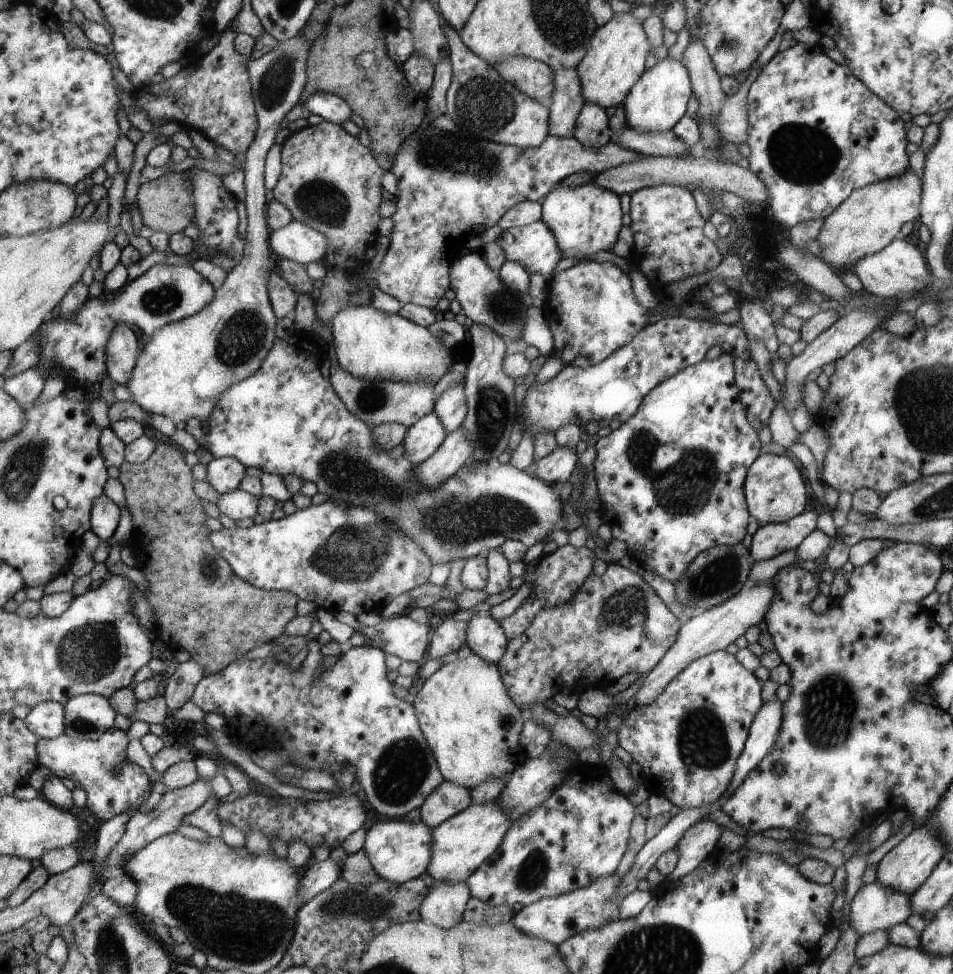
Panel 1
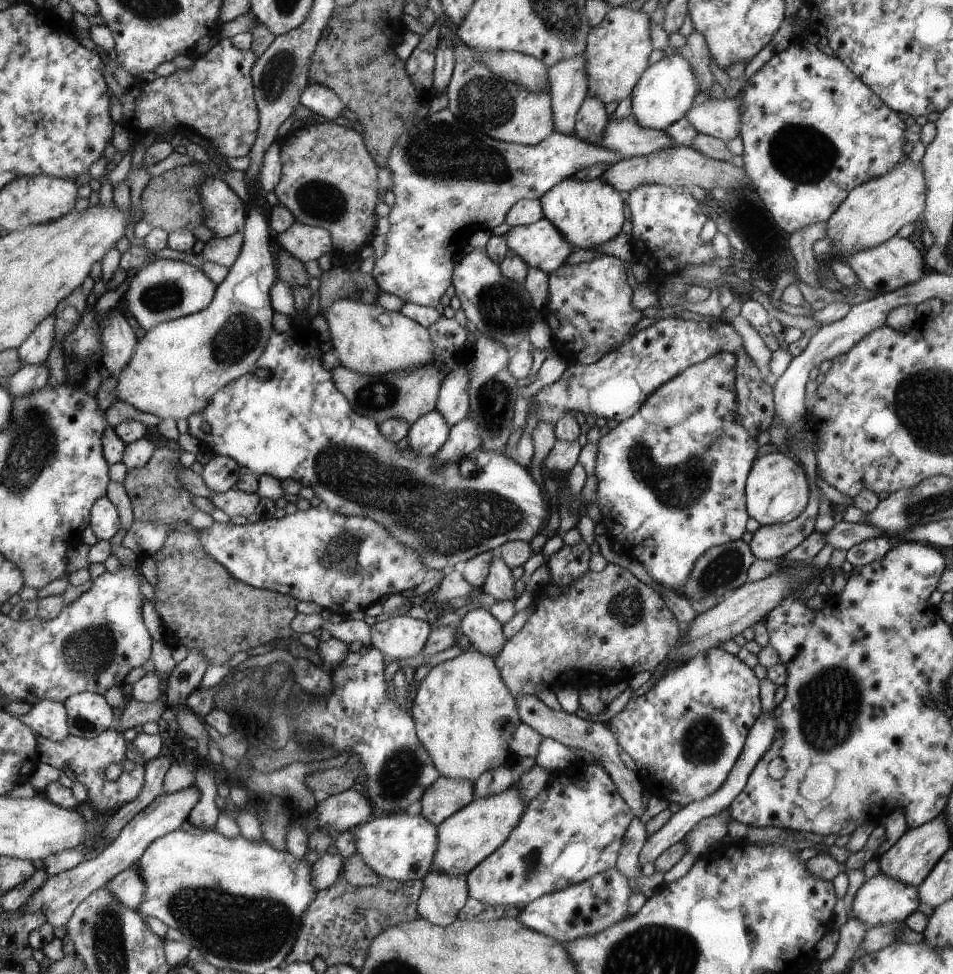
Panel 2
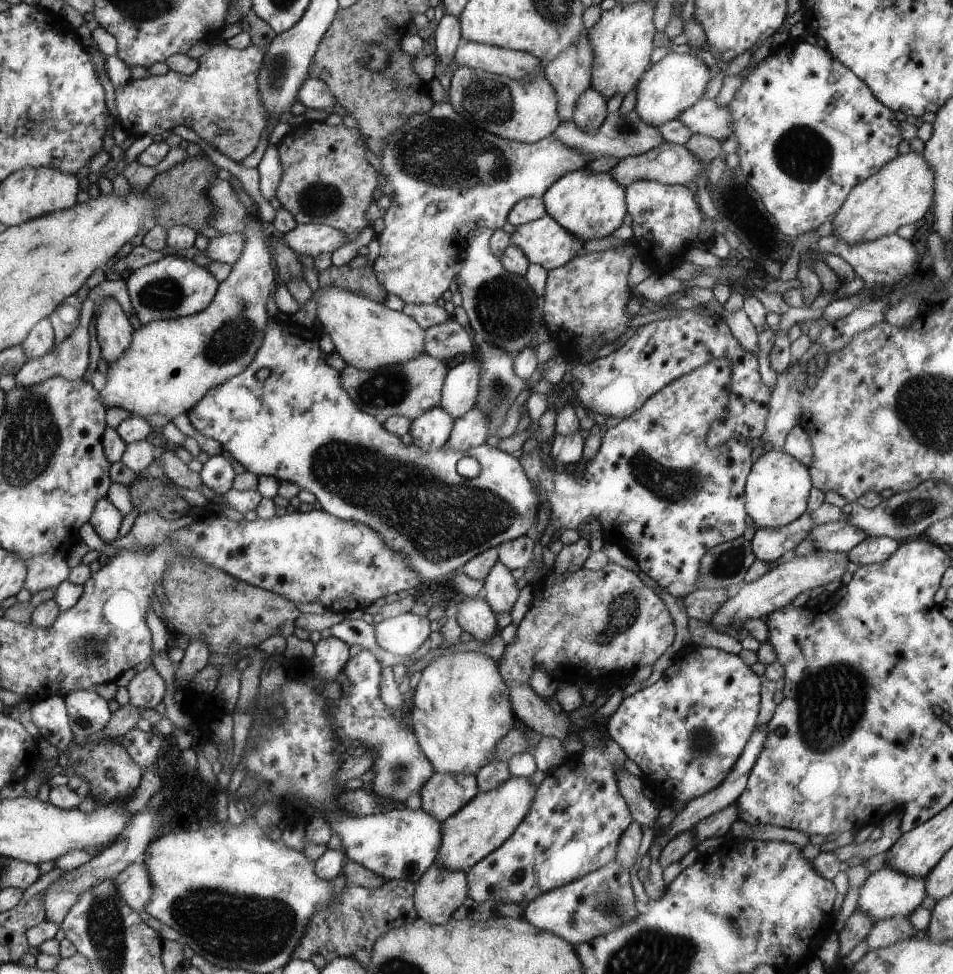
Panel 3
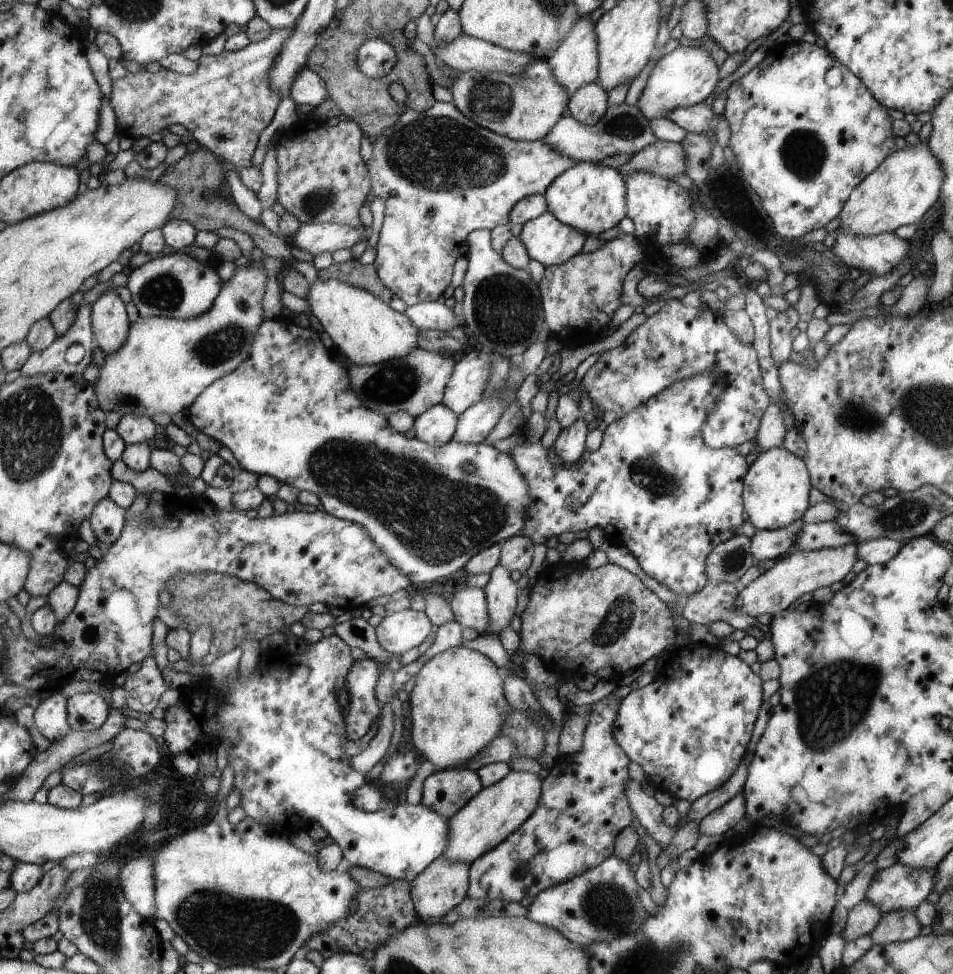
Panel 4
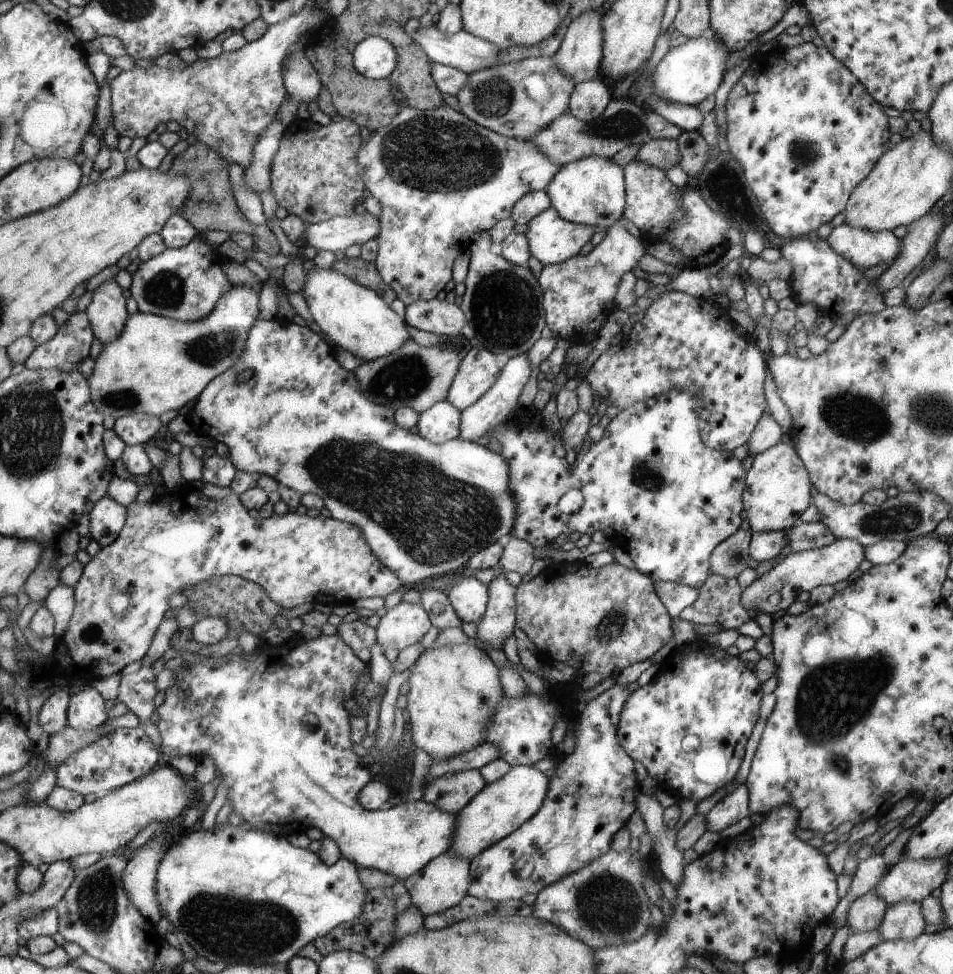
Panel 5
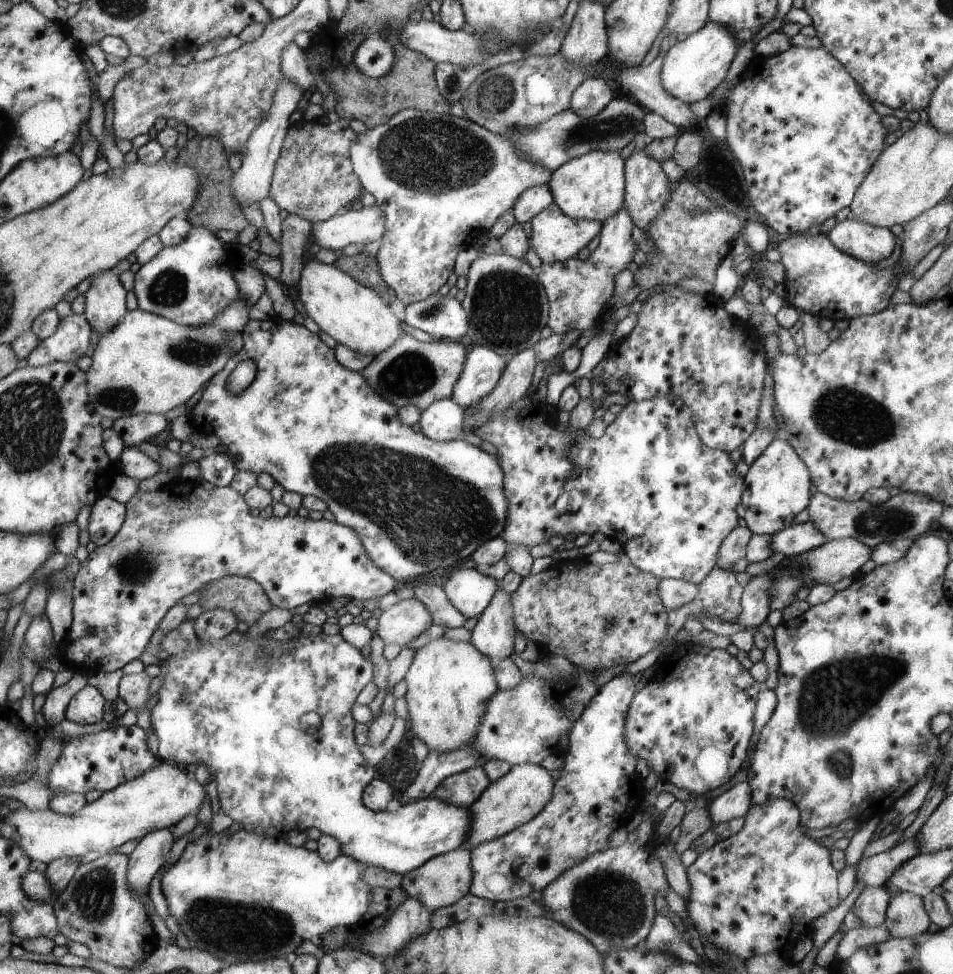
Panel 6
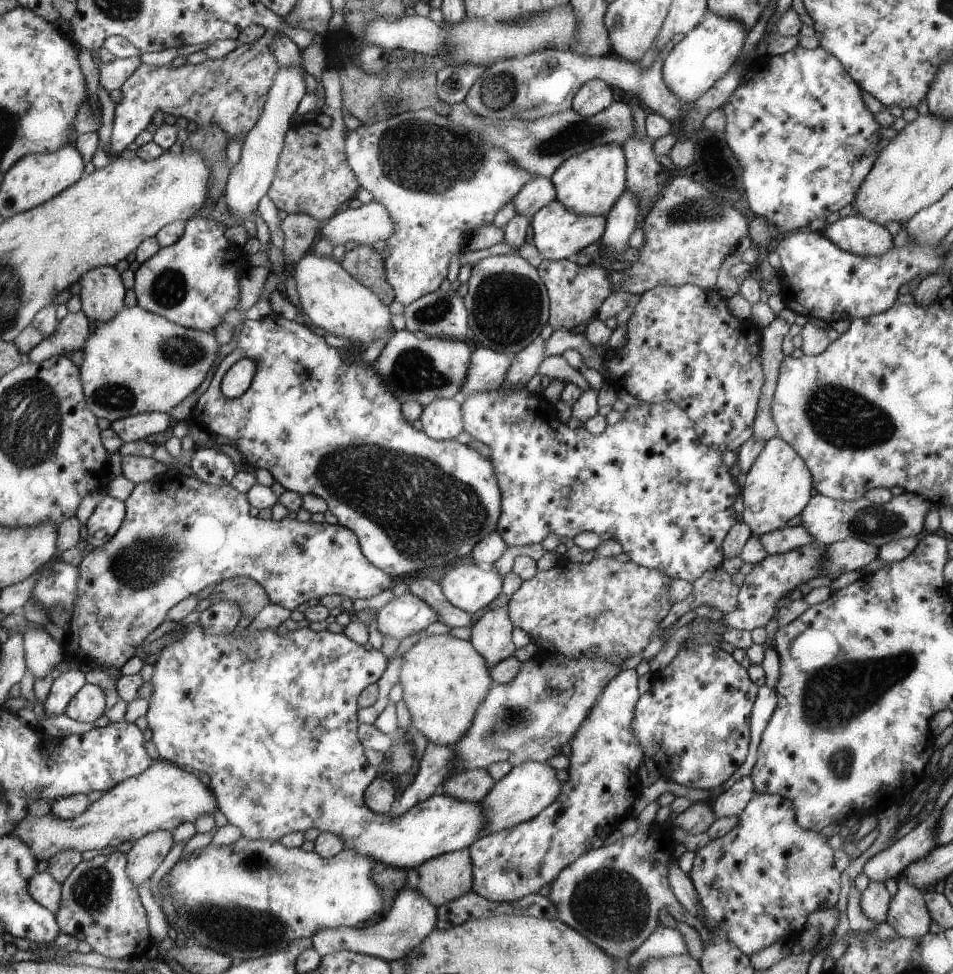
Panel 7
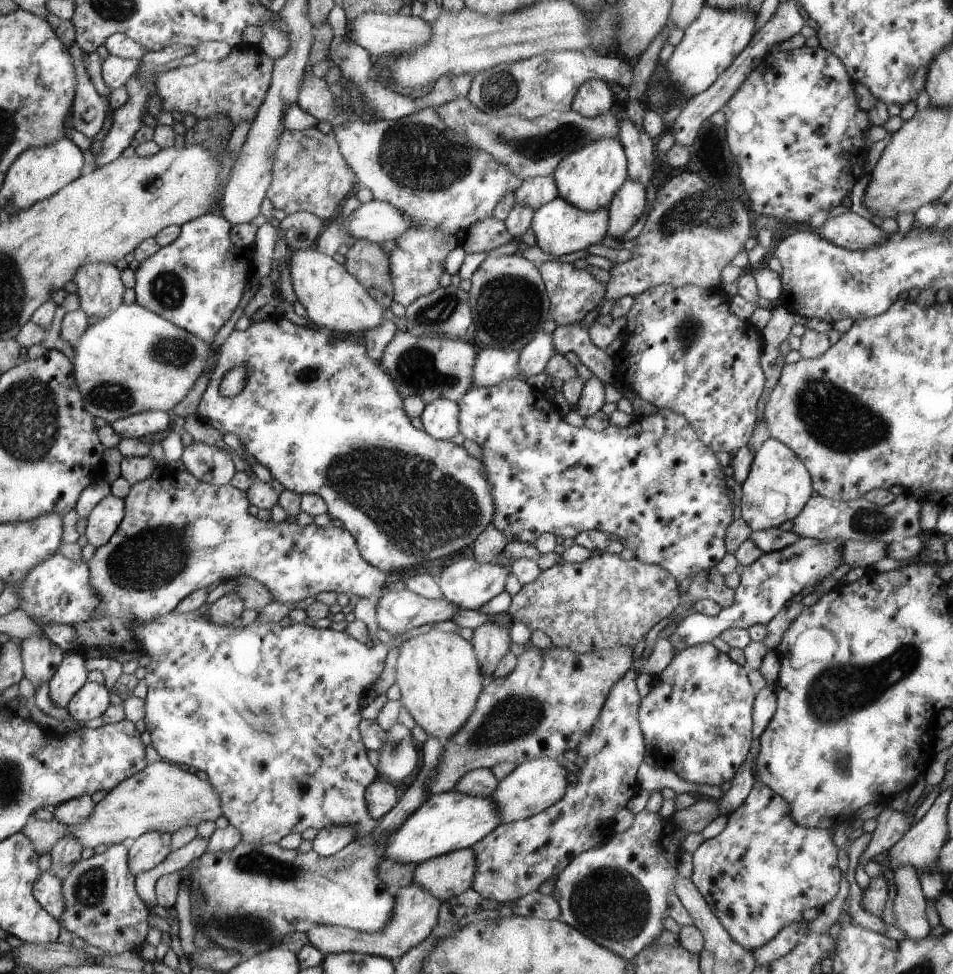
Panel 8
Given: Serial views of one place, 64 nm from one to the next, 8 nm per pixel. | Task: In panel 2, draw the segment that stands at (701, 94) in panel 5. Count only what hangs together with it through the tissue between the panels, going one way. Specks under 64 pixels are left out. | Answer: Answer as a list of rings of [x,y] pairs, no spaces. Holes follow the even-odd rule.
[[[677,52],[663,55],[641,73],[640,80],[629,94],[630,113],[641,128],[665,130],[691,109],[693,97],[700,91],[700,81],[689,61]]]

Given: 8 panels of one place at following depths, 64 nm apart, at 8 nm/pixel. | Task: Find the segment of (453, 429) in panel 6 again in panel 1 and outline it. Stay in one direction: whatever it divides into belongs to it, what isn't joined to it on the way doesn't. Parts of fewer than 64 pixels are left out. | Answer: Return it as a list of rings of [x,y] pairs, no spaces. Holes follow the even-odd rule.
[[[431,411],[415,425],[407,428],[402,440],[402,457],[417,465],[431,457],[446,436],[445,428],[441,426],[437,415]]]

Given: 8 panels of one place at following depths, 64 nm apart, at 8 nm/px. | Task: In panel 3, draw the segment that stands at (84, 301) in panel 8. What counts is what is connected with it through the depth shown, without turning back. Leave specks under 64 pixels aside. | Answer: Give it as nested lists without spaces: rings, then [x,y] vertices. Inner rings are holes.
[[[111,297],[105,299],[97,314],[96,335],[100,354],[110,366],[125,358],[132,344],[131,324],[127,322],[126,312],[122,303]]]

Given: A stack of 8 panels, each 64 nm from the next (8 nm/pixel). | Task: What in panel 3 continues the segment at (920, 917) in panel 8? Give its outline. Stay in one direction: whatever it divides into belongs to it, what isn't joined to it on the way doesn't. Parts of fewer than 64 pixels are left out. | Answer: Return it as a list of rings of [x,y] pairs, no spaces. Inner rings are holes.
[[[896,914],[891,918],[874,922],[864,941],[868,950],[875,950],[876,948],[885,948],[895,944],[895,942],[910,939],[915,933],[916,930],[909,922],[909,917]]]

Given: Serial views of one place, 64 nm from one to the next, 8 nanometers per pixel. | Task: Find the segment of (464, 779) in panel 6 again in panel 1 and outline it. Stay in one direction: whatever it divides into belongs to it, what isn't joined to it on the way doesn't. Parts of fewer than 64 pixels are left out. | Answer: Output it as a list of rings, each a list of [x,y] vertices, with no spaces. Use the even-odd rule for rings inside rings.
[[[444,780],[419,807],[420,820],[428,827],[435,828],[441,822],[467,809],[472,803],[471,791],[457,783]]]

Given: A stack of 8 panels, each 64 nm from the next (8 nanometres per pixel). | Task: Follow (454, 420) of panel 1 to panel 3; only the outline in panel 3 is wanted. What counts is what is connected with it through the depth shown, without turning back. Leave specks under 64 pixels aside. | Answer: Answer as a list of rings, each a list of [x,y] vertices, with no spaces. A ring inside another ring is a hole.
[[[478,352],[467,356],[463,362],[449,369],[449,374],[444,378],[444,389],[441,390],[441,406],[453,420],[463,416],[473,404],[475,404],[475,394],[477,394],[477,380],[479,380]]]

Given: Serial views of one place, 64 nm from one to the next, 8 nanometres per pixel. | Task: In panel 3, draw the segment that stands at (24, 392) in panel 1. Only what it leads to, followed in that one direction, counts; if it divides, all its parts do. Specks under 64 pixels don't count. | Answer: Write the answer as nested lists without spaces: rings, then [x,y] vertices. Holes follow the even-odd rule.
[[[86,298],[83,301],[83,312],[81,312],[81,326],[71,334],[69,340],[65,340],[65,344],[54,346],[53,350],[49,350],[45,356],[41,358],[33,358],[28,360],[25,366],[15,376],[16,385],[19,386],[35,386],[41,384],[53,376],[64,376],[69,380],[77,380],[77,378],[84,378],[85,372],[89,370],[89,348],[91,348],[91,320],[97,308],[96,302],[91,298]]]

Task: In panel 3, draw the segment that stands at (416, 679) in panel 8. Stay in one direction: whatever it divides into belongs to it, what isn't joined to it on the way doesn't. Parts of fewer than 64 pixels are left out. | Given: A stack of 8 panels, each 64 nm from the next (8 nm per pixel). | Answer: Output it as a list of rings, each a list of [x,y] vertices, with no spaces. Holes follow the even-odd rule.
[[[483,651],[453,652],[439,656],[423,667],[411,700],[411,726],[419,747],[436,772],[475,776],[481,766],[493,762],[501,738],[516,724],[508,687],[496,662],[485,656]]]

